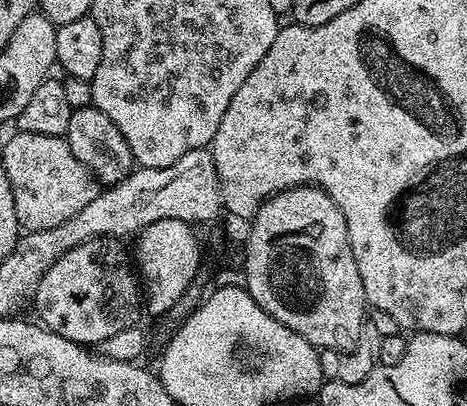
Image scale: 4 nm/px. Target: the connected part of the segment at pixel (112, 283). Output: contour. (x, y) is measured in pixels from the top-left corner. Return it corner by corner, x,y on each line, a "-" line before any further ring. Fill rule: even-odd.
106,240
84,242
78,247
64,252
56,260
40,280
36,288
33,309
38,309
37,321
47,330
56,332
73,342
81,342
83,346
90,348
95,344
107,340
110,336
121,332
129,326
139,325
138,313
143,313
144,298
140,293
140,282
132,273
132,262
122,254
113,250
111,243

